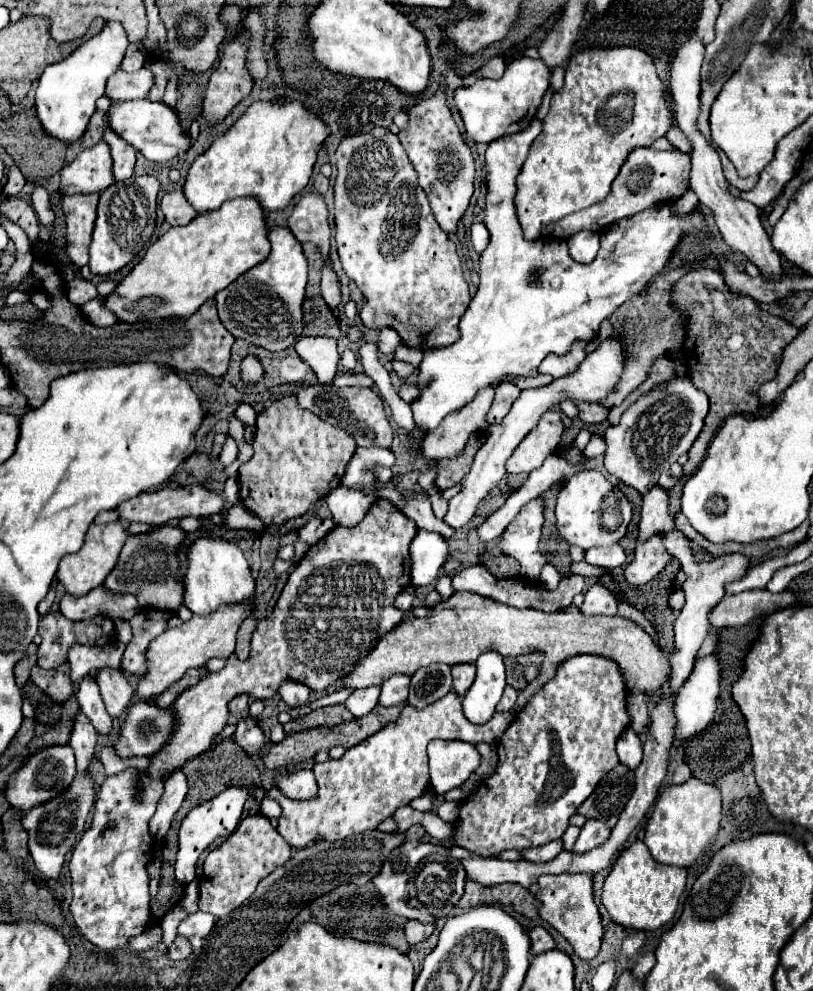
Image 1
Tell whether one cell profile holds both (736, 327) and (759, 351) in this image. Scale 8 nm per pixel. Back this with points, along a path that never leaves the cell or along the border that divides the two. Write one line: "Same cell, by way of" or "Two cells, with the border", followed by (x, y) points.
Same cell, by way of (750, 336)

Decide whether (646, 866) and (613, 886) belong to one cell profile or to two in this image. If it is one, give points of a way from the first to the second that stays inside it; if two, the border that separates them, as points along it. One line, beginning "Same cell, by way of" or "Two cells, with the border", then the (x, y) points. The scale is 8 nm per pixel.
Same cell, by way of (628, 876)

